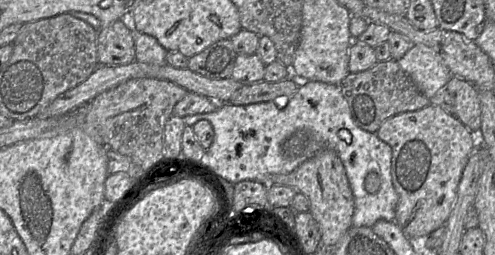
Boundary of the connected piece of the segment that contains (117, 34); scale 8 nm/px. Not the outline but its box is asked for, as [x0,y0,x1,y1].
[97,20,136,66]

